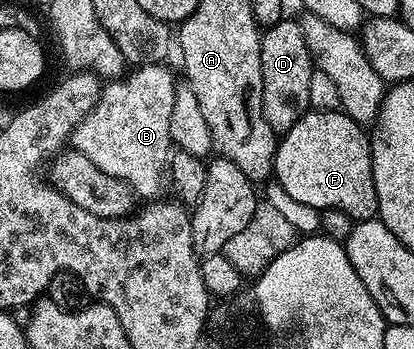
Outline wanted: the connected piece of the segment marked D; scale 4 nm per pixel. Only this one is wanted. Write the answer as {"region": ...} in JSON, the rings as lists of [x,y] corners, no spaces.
{"region":[[[284,20],[262,31],[261,44],[261,104],[269,128],[277,136],[285,135],[301,116],[311,109],[309,76],[313,69],[311,53],[305,44],[305,34],[298,21]]]}

